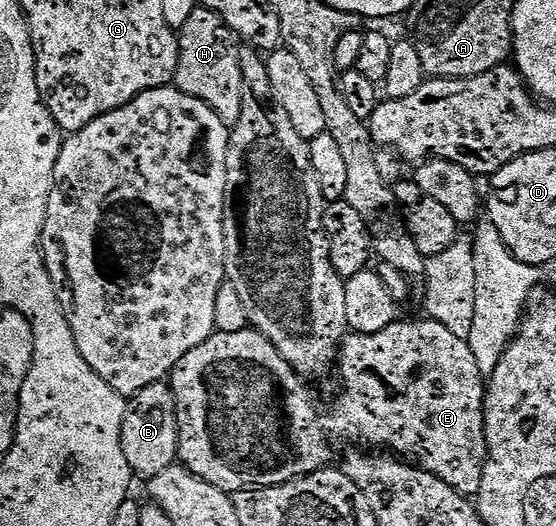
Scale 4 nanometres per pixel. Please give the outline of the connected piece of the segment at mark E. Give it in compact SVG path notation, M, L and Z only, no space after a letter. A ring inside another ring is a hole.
M397 320L386 328L382 328L382 332L349 333L348 337L344 339L338 355L338 370L340 366L340 374L344 377L344 386L348 391L337 400L336 407L332 410L333 419L316 411L316 402L312 399L311 392L304 387L305 379L297 374L294 368L290 368L290 364L286 364L286 360L282 360L278 348L274 348L274 344L270 344L270 340L266 340L266 336L262 336L257 330L251 328L242 332L211 334L206 341L198 344L198 348L186 352L186 356L182 356L182 360L172 369L170 375L170 385L174 392L176 415L178 416L179 465L187 468L194 476L206 480L206 484L214 484L214 488L225 490L227 494L231 495L240 490L254 490L261 486L284 486L288 482L293 482L295 478L304 478L308 474L325 469L331 463L328 462L332 458L332 446L328 443L328 430L334 429L337 422L344 429L346 437L357 438L358 441L365 442L365 444L360 444L368 448L387 448L393 455L404 460L411 460L418 464L419 469L438 476L438 480L450 484L450 488L454 488L460 494L475 496L482 484L484 463L488 461L488 441L484 435L486 375L478 372L478 360L474 360L474 352L470 352L468 340L458 339L453 332L436 321L425 321L403 322L403 320Z

